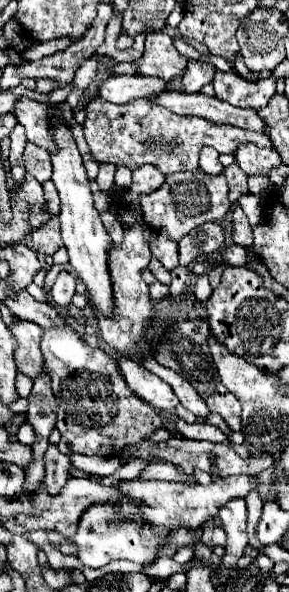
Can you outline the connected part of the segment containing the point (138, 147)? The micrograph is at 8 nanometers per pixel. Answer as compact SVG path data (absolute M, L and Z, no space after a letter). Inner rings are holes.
M96 97L86 107L84 137L90 149L102 151L102 161L124 165L128 169L138 169L144 163L158 167L164 175L176 171L192 171L198 167L198 155L202 147L214 147L218 153L236 153L242 143L256 143L262 147L272 147L264 133L252 133L234 125L214 125L202 117L176 115L166 107L154 105L152 101L138 99L134 103L108 103Z

